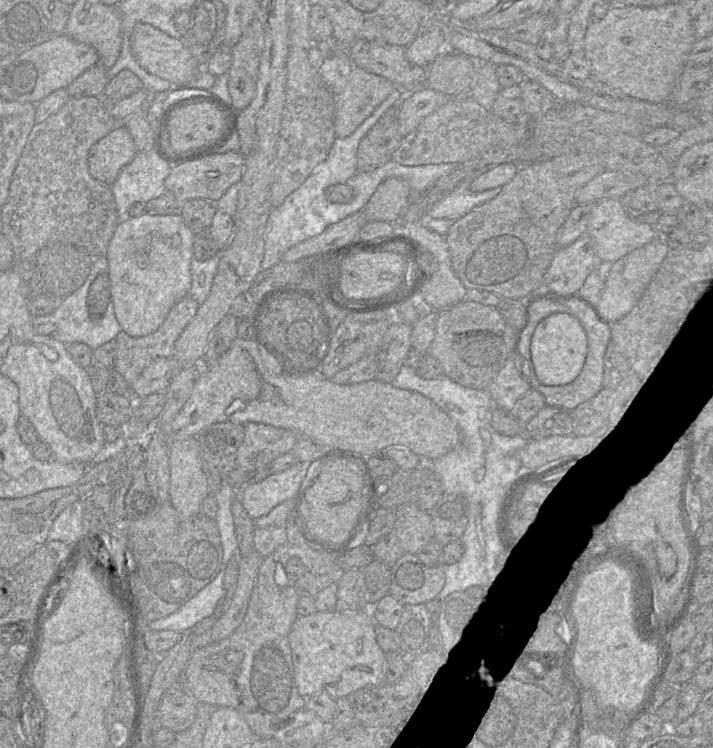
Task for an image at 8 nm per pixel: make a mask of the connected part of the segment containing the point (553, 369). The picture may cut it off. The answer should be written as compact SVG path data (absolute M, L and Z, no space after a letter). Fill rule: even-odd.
M555 313L543 319L531 340L530 355L535 374L543 385L562 386L580 374L587 357L587 336L580 322L568 313Z

